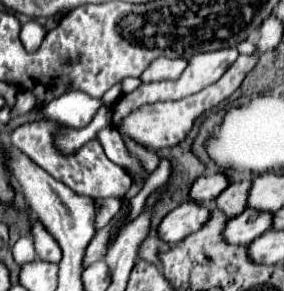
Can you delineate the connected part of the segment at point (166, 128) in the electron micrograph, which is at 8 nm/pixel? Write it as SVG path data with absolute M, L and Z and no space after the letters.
M255 50L255 54L251 54L251 56L243 56L241 54L235 60L235 64L227 70L227 74L221 76L221 80L217 80L215 84L207 86L205 90L201 90L197 94L191 94L187 98L175 100L175 102L157 102L157 104L139 106L137 110L133 110L131 114L127 114L121 120L121 124L119 124L121 134L131 138L133 142L139 142L141 146L147 146L149 150L177 146L189 134L189 130L191 130L191 126L193 126L197 116L201 116L205 110L211 110L213 106L217 106L221 100L225 100L229 94L233 94L239 88L239 84L243 82L245 74L257 64L257 60L259 60L259 50Z

